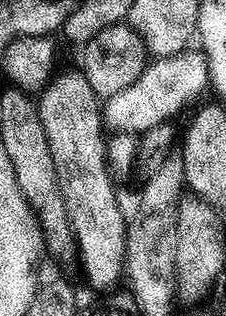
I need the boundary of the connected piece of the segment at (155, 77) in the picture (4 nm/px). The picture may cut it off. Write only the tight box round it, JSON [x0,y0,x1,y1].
[101,49,210,134]

